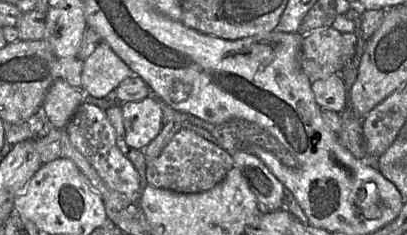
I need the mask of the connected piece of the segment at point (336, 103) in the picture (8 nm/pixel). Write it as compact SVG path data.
M341 74L319 79L311 88L321 108L341 113L348 107L348 94Z

